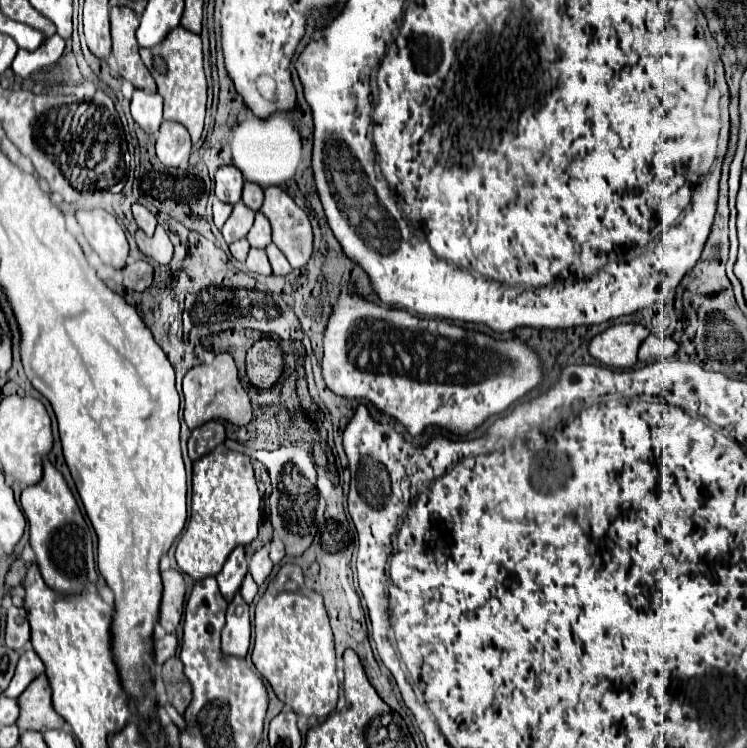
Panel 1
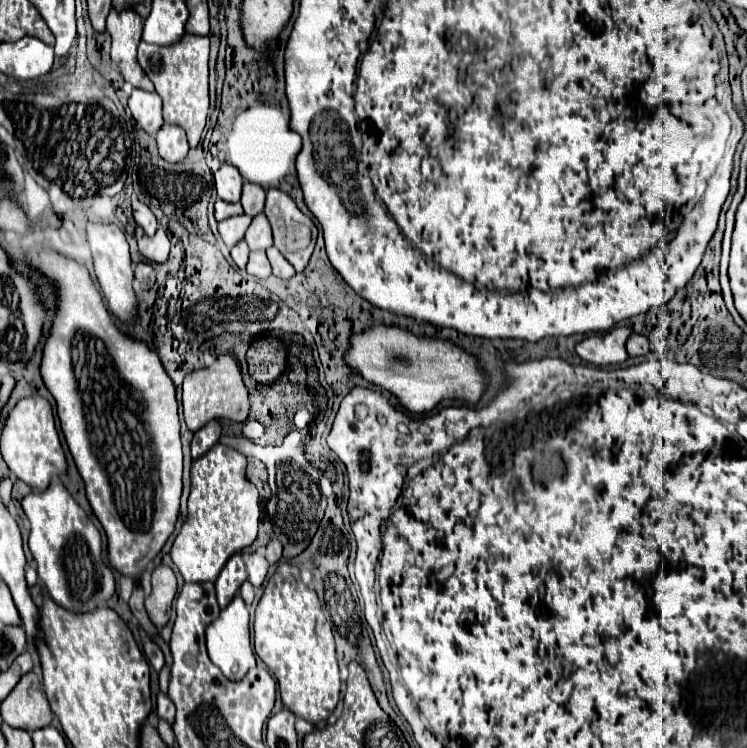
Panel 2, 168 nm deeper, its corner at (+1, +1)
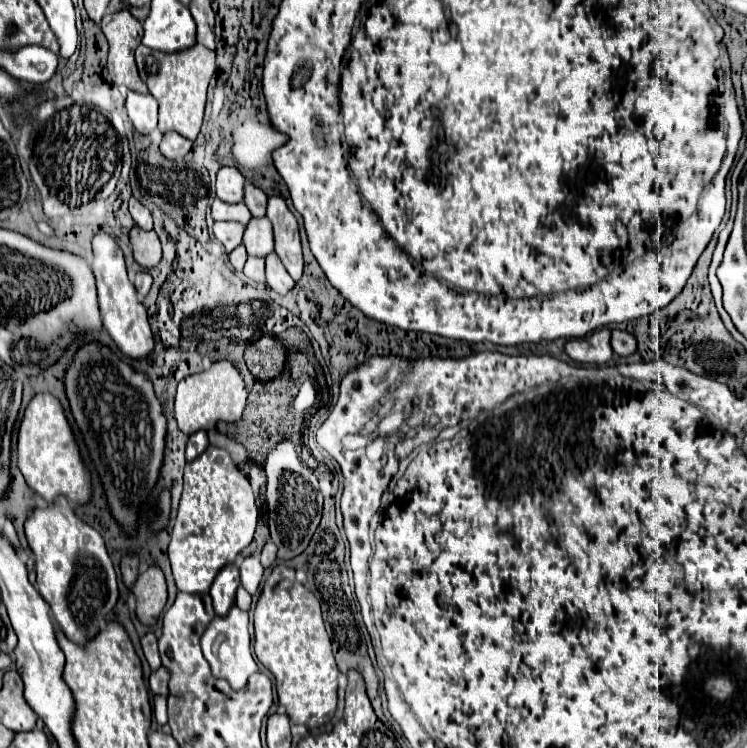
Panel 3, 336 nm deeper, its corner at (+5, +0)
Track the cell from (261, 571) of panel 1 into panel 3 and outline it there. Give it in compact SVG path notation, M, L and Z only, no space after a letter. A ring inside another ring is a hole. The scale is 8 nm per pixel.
M249 556L241 562L239 566L241 570L241 584L243 588L249 592L249 594L255 594L259 584L261 584L261 578L263 578L263 566L259 562L259 556Z

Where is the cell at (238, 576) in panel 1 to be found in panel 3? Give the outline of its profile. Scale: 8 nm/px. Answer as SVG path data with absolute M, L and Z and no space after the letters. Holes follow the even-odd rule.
M227 564L215 578L211 586L213 608L219 616L225 616L235 600L235 590L239 588L239 568L235 564Z

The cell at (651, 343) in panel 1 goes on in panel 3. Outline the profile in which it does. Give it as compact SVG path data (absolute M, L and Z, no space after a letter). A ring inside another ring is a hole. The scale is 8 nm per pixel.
M613 330L611 334L611 348L619 356L631 356L637 350L637 342L629 332L623 330Z

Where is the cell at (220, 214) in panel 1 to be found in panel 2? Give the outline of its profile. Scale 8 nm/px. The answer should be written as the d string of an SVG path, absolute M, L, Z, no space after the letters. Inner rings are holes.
M217 201L215 203L215 219L223 221L227 217L235 217L235 215L243 215L243 207L241 203L227 203L227 201Z

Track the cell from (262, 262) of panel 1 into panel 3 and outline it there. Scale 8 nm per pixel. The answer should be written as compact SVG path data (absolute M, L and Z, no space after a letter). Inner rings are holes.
M247 258L247 264L243 268L243 272L253 278L255 282L265 282L265 260L263 258Z

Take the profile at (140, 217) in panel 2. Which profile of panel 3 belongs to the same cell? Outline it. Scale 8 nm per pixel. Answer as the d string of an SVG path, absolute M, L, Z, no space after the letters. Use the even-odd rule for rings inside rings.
M131 198L129 200L129 212L135 220L135 224L143 230L153 230L153 220L151 220L151 212L137 200L137 198Z

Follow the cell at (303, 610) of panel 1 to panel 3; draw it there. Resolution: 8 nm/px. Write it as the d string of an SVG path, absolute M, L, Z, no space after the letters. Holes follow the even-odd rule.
M285 564L273 568L255 606L255 654L275 676L279 704L285 706L293 724L305 724L311 730L333 718L339 670L323 624L321 604L313 592L295 580L295 570Z

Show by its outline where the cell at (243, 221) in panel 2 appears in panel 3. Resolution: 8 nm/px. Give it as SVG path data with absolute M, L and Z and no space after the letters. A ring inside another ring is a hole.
M215 222L213 224L213 234L225 246L227 252L231 252L233 248L237 248L241 244L243 230L245 230L245 226L239 222Z

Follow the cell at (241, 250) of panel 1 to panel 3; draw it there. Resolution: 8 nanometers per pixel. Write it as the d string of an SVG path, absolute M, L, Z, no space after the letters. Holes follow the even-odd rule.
M241 244L241 246L237 246L237 248L229 254L229 260L231 260L231 264L233 264L233 268L235 268L235 270L241 270L241 268L243 268L243 264L245 264L245 260L247 260L245 246L243 246L243 244Z

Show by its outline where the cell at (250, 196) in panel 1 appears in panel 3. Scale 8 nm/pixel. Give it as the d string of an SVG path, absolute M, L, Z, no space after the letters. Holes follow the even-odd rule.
M247 184L245 186L245 198L243 198L245 206L249 208L249 212L259 218L259 216L265 216L265 208L267 208L267 194L263 190L259 190L257 186L253 184Z

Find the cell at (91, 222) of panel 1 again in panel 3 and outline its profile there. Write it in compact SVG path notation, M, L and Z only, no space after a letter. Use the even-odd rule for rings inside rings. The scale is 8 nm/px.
M99 232L91 240L93 246L93 274L97 278L99 308L103 316L103 326L119 346L119 350L129 358L143 358L153 350L153 334L149 328L145 306L135 296L135 286L127 278L123 250L117 246L115 238L107 232Z

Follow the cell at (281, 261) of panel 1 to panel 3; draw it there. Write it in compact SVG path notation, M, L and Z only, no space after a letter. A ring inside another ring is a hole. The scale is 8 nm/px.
M271 252L265 256L265 262L267 262L267 270L265 270L267 272L267 284L279 294L287 294L295 286L295 280L289 276L289 272L281 264L279 256L275 252Z

